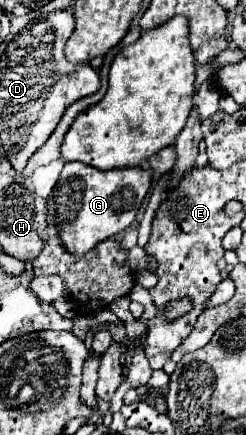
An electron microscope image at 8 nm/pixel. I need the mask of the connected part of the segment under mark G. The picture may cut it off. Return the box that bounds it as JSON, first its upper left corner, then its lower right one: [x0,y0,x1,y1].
[49,162,151,254]

